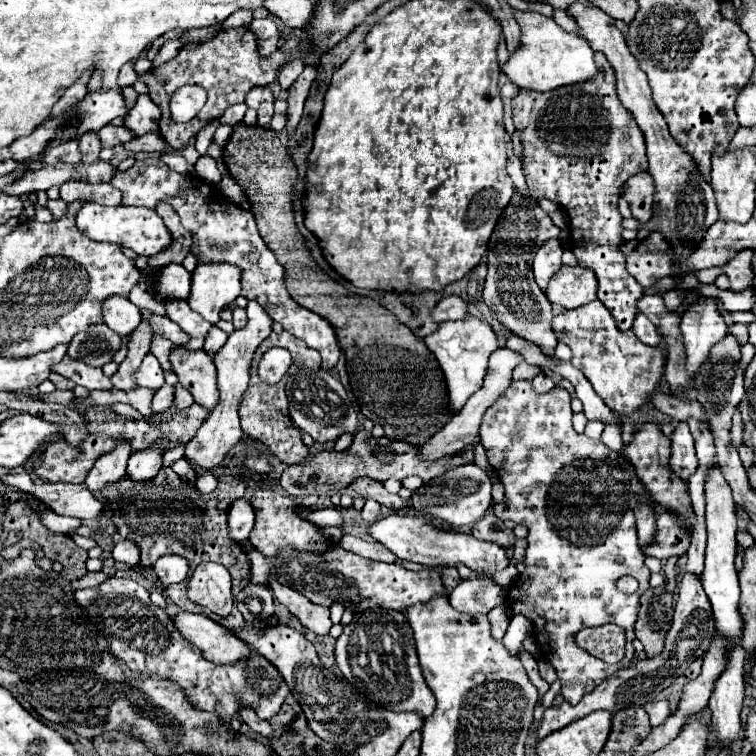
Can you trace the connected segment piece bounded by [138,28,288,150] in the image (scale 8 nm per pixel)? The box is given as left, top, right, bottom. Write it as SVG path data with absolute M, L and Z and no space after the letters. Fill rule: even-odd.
M230 28L230 30L218 32L210 42L182 46L182 50L178 52L176 58L172 58L170 62L162 64L158 68L152 68L146 74L140 74L138 80L142 80L150 88L148 96L162 110L162 120L160 120L162 138L174 150L182 150L194 140L194 136L210 120L220 118L222 112L228 106L244 102L250 88L254 88L254 86L270 86L276 80L278 70L286 60L288 60L288 56L282 50L276 50L272 56L262 58L258 54L258 48L256 48L256 36L248 28ZM184 84L202 86L208 92L208 102L204 104L204 108L190 122L178 124L178 122L172 120L168 104L170 104L170 96L176 92L176 88L180 88Z

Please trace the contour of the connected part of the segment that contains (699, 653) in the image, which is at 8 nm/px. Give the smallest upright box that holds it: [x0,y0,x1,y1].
[538,574,714,738]

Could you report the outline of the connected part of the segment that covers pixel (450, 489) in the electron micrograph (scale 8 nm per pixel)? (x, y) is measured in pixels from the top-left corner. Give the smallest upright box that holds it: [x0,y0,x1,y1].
[410,464,492,530]

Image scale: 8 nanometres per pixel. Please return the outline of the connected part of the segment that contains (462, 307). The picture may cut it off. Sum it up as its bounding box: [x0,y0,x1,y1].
[432,296,468,322]

